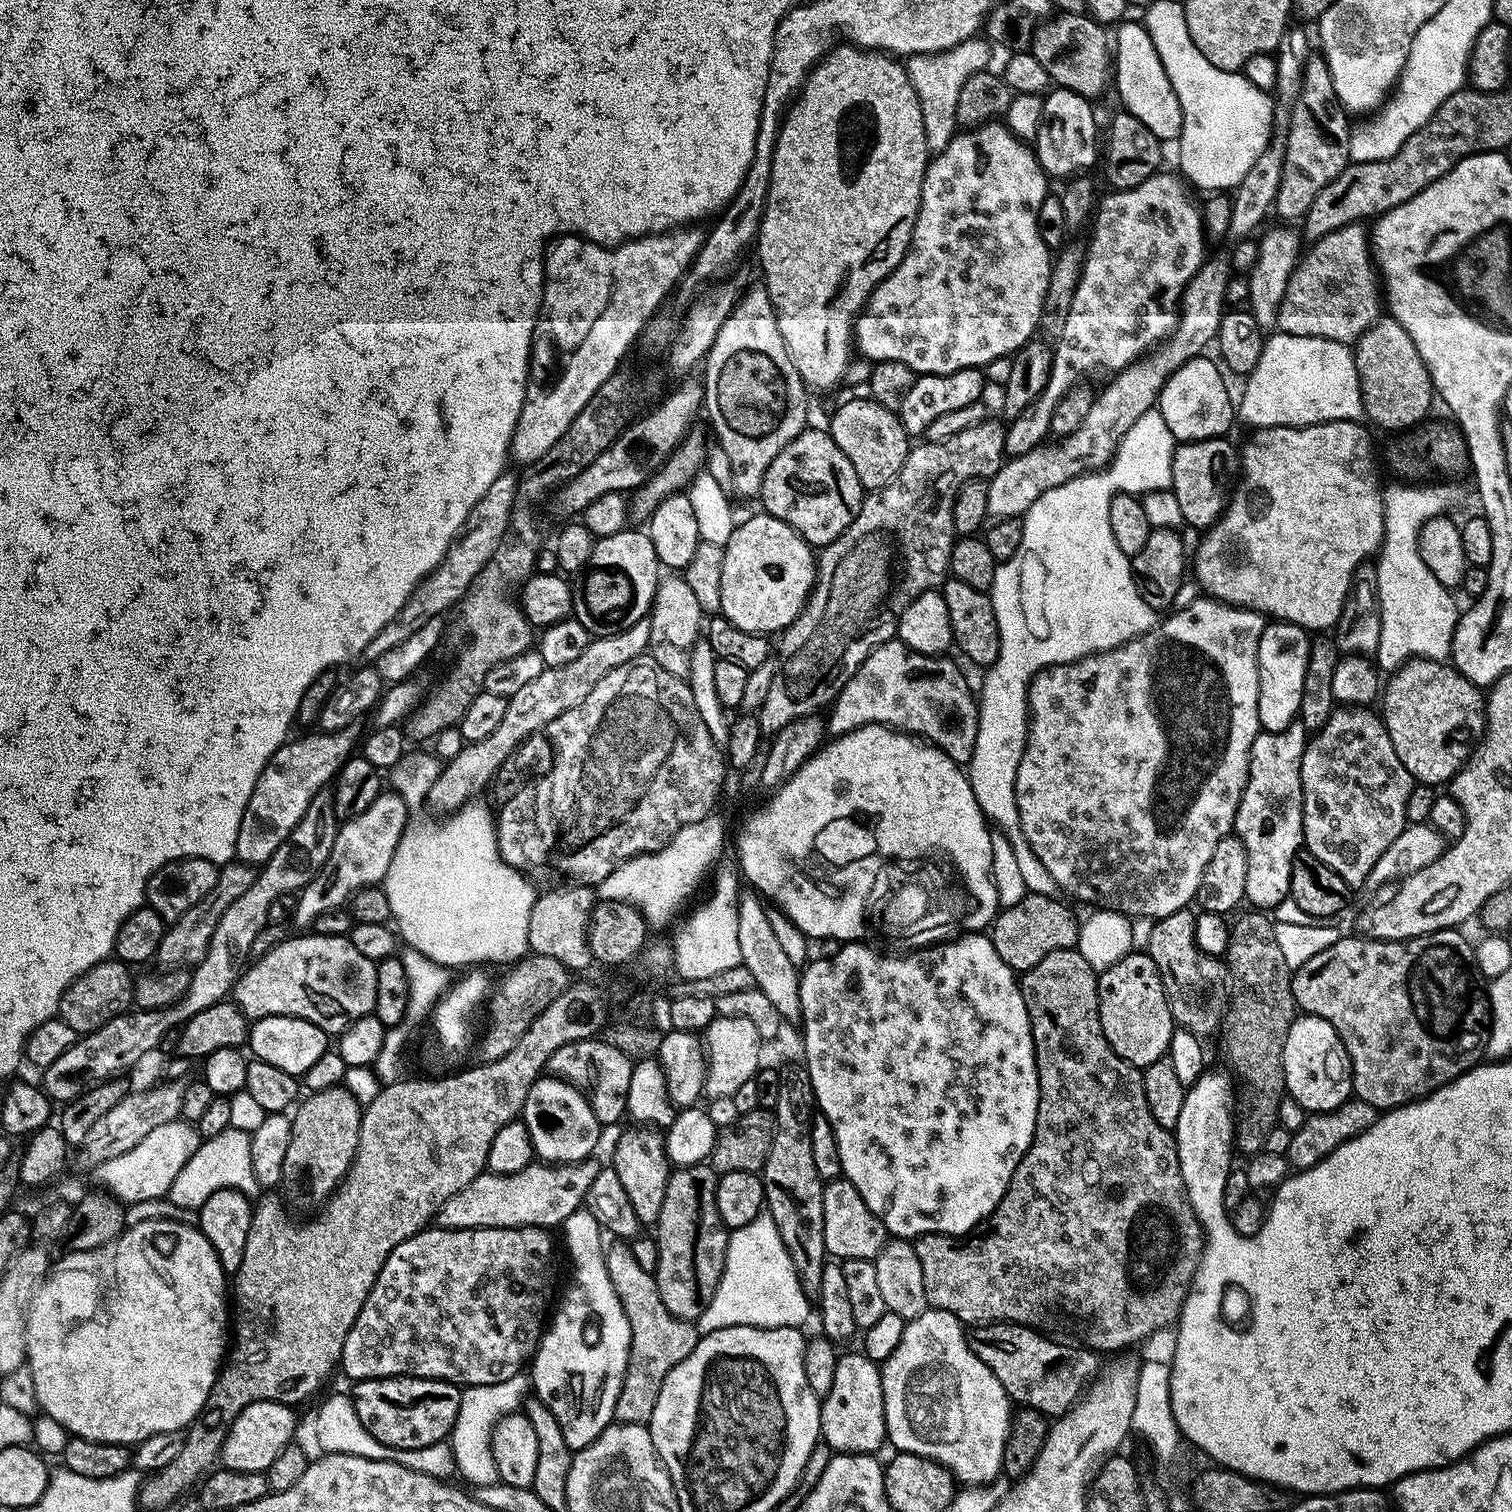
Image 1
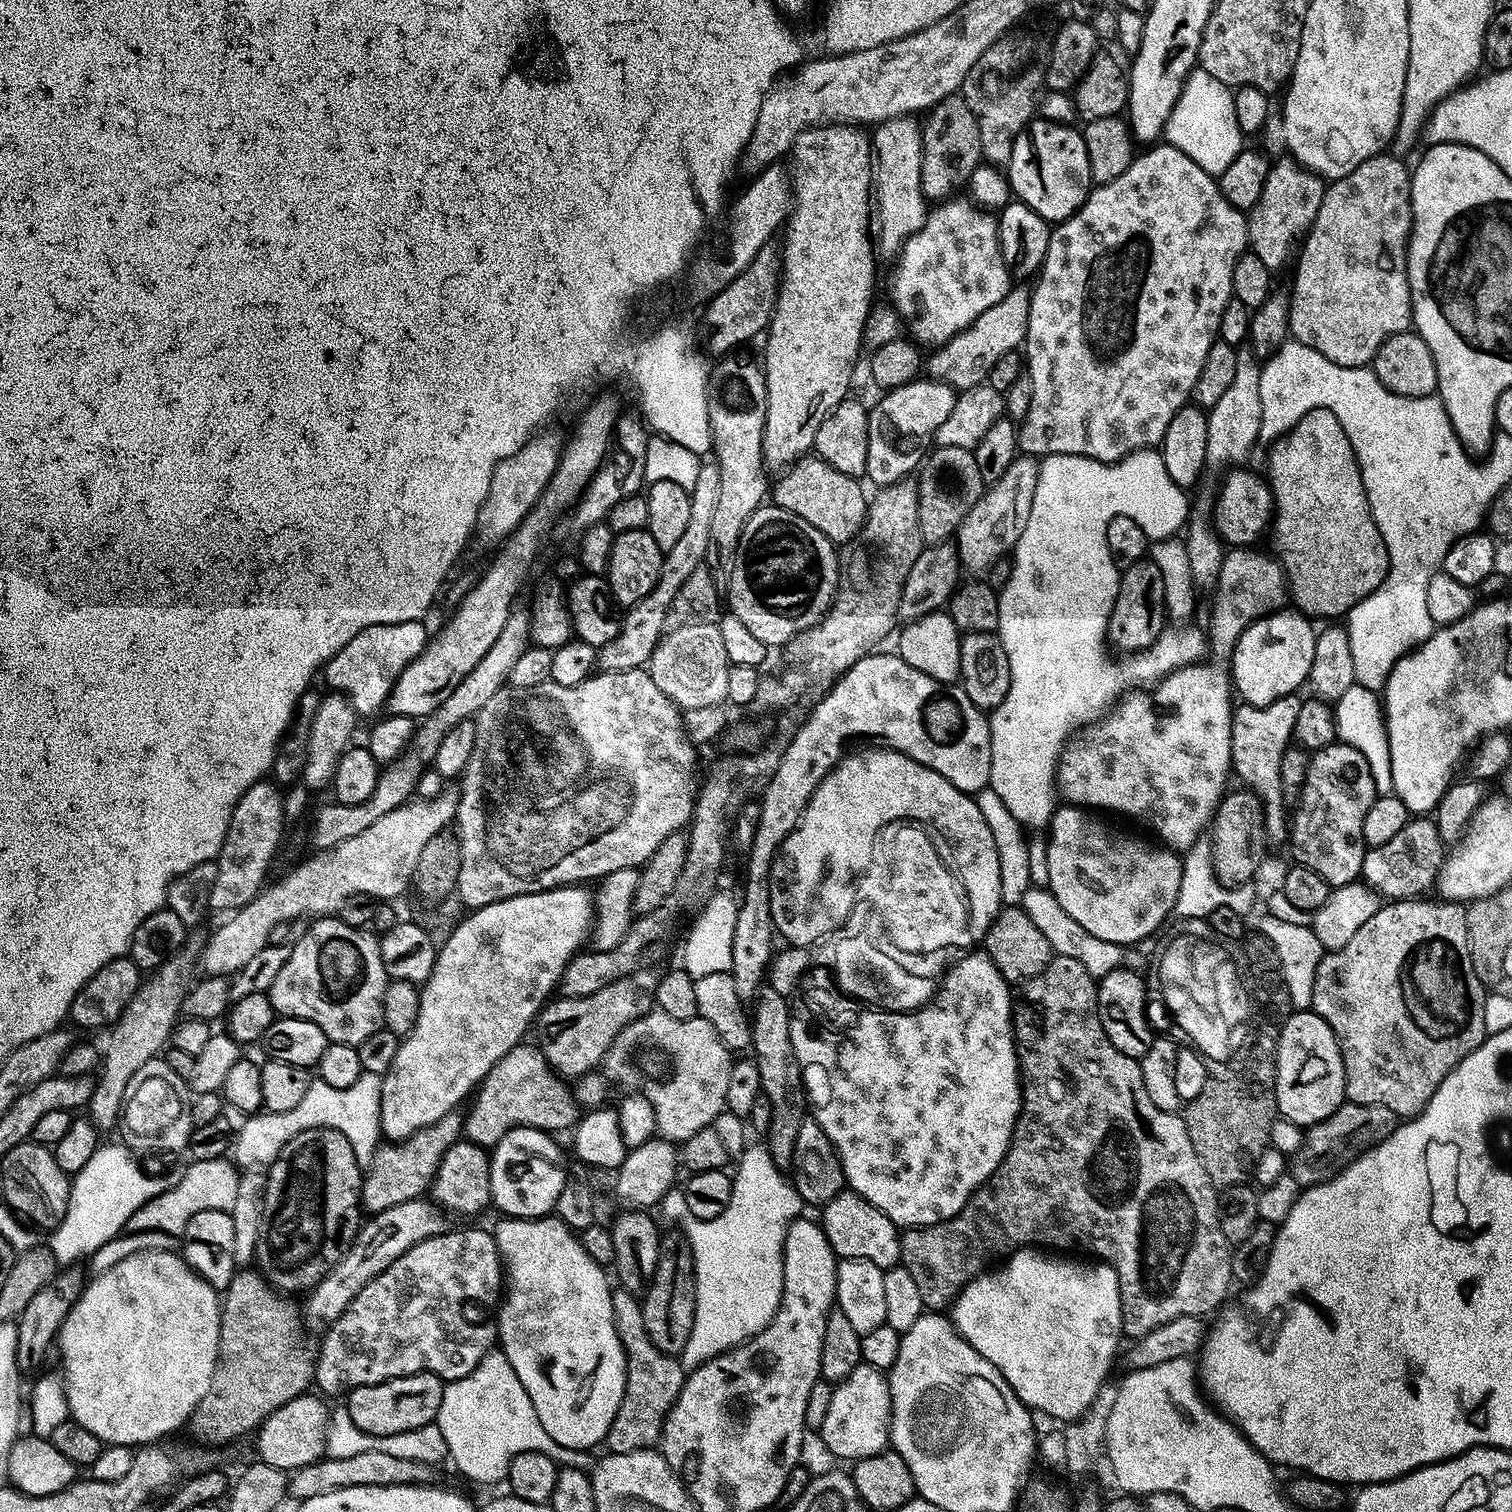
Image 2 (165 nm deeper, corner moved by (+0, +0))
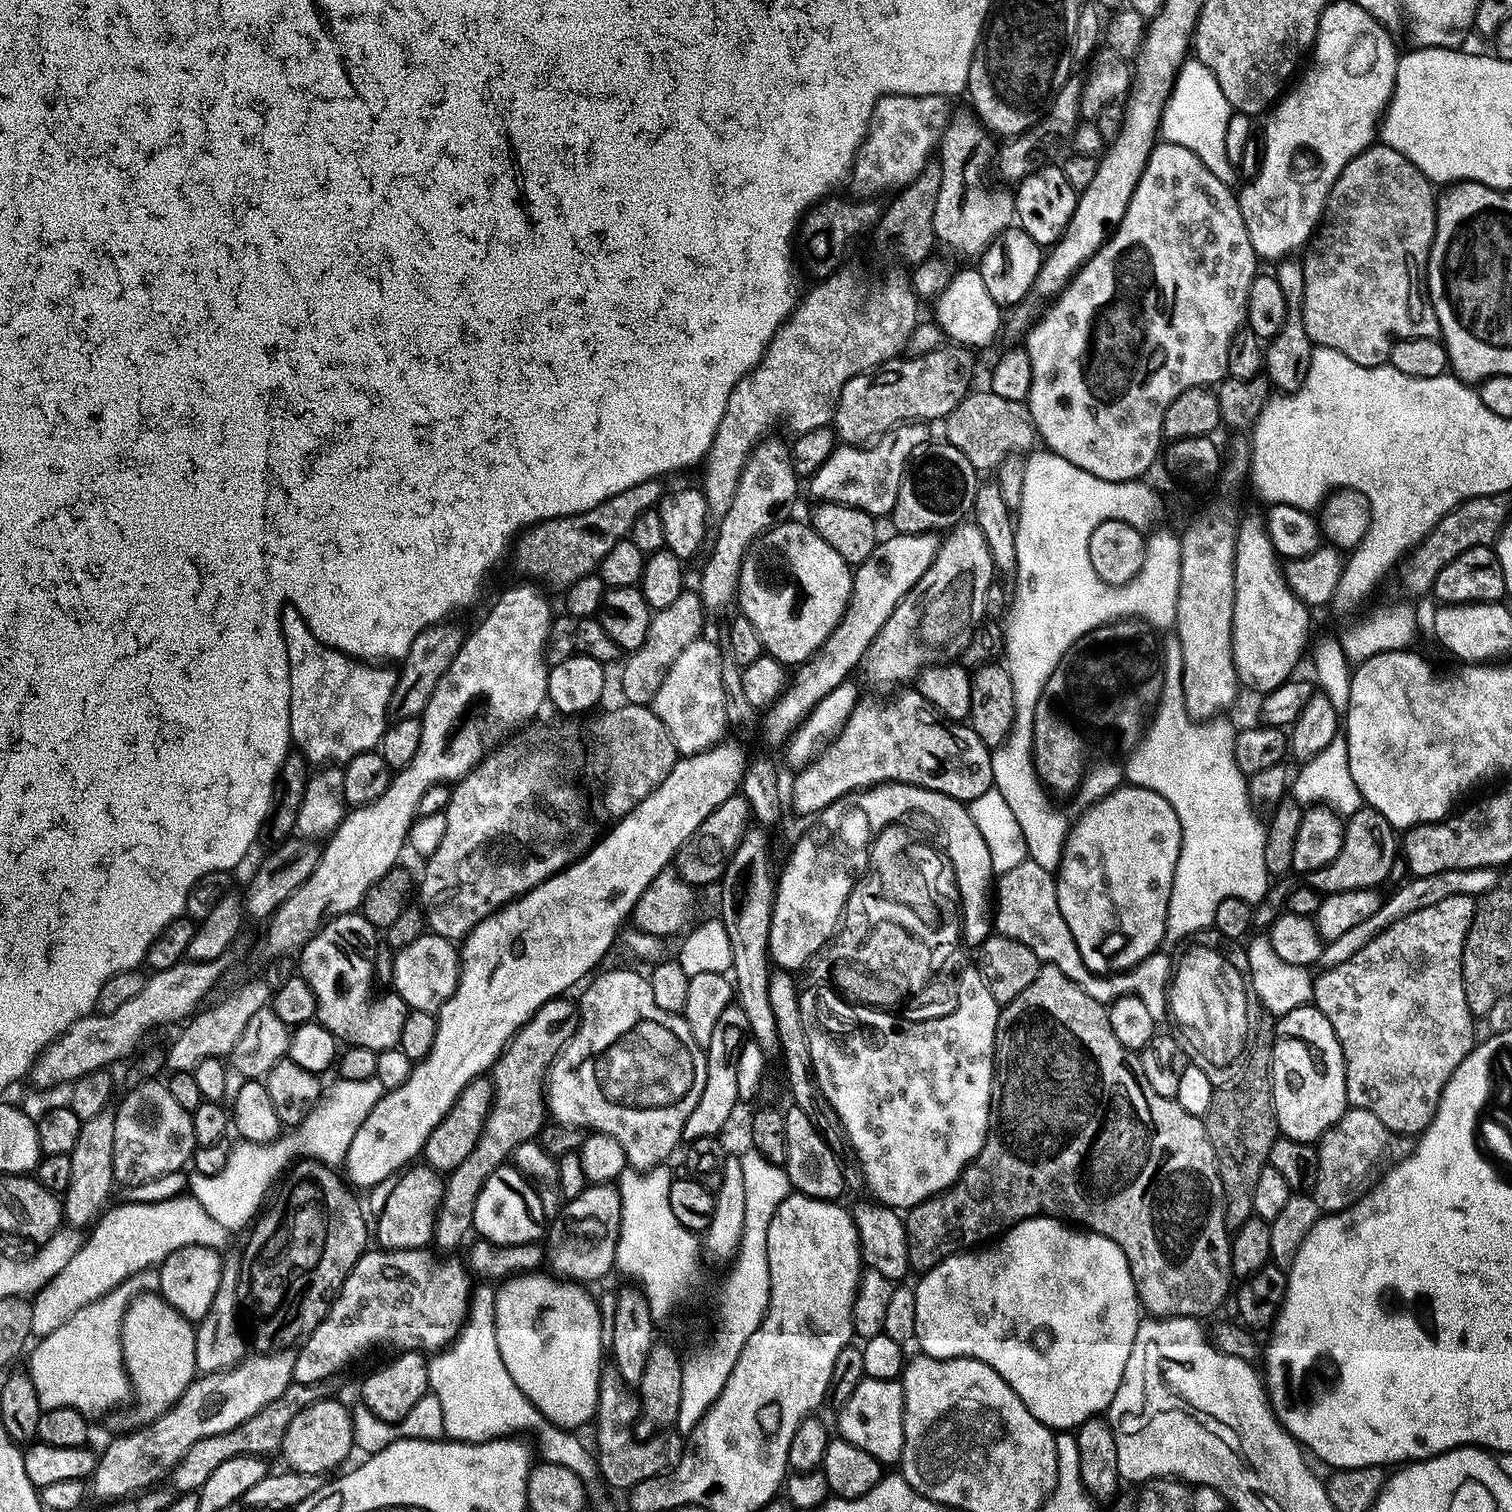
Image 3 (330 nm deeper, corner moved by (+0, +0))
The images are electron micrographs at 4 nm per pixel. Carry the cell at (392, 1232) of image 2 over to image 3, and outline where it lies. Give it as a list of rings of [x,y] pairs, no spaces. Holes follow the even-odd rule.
[[[292,1350],[248,1354],[227,1370],[208,1372],[193,1379],[192,1385],[161,1416],[140,1426],[144,1428],[137,1432],[118,1437],[104,1453],[99,1453],[96,1470],[90,1477],[91,1495],[96,1495],[100,1502],[115,1502],[163,1481],[160,1479],[171,1473],[194,1442],[234,1430],[234,1426],[246,1422],[246,1418],[254,1418],[262,1406],[270,1406],[282,1390],[289,1388],[294,1382],[296,1355]]]

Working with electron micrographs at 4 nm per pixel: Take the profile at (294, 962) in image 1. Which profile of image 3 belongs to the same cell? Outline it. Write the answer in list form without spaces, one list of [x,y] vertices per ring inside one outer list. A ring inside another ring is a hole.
[[[359,911],[347,912],[344,916],[331,917],[321,924],[319,930],[304,943],[298,953],[298,975],[309,984],[316,999],[315,1019],[330,1030],[337,1041],[347,1042],[349,1045],[366,1046],[375,1052],[399,1045],[402,1038],[402,1024],[406,1022],[409,1006],[402,998],[395,994],[388,994],[381,1000],[372,1000],[374,989],[374,961],[378,947],[377,929]]]

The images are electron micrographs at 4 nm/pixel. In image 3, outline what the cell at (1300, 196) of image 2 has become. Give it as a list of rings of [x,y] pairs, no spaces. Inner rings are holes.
[[[1285,258],[1275,265],[1274,275],[1278,286],[1282,286],[1282,295],[1286,298],[1286,322],[1282,322],[1282,330],[1273,340],[1267,341],[1263,349],[1263,371],[1273,389],[1281,393],[1296,392],[1306,382],[1306,374],[1310,370],[1313,343],[1310,334],[1306,334],[1306,318],[1302,318],[1304,295],[1306,294],[1306,274],[1303,263],[1296,258]]]

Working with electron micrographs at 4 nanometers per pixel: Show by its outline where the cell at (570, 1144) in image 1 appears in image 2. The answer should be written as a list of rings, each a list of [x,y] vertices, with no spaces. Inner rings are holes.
[[[512,1128],[491,1149],[491,1203],[513,1220],[538,1220],[555,1209],[566,1183],[564,1172],[548,1156],[556,1156],[560,1148],[543,1128]]]

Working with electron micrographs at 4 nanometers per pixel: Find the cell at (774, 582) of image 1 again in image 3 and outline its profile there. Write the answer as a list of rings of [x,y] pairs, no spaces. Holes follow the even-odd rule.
[[[777,522],[759,536],[744,555],[738,589],[739,611],[754,622],[754,630],[758,630],[758,638],[762,638],[767,655],[785,666],[799,666],[815,656],[843,618],[852,593],[852,574],[853,569],[841,558],[838,550],[822,542],[820,535],[807,523]]]

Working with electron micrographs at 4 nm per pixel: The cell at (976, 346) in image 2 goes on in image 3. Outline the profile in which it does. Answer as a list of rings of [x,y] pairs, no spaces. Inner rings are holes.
[[[944,346],[938,351],[931,351],[930,354],[888,360],[879,367],[864,371],[846,382],[833,416],[832,428],[837,439],[847,445],[866,444],[903,423],[929,422],[928,420],[938,422],[948,416],[949,412],[958,406],[961,398],[968,394],[970,390],[968,376],[972,370],[972,360],[966,353],[969,351],[960,348],[952,349],[954,350]]]

